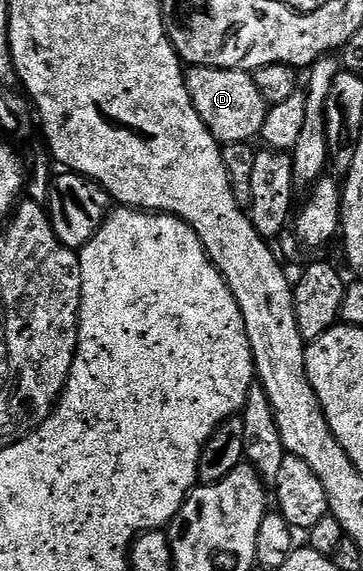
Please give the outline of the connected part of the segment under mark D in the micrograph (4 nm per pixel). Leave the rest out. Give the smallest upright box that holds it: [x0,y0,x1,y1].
[186,65,268,145]

